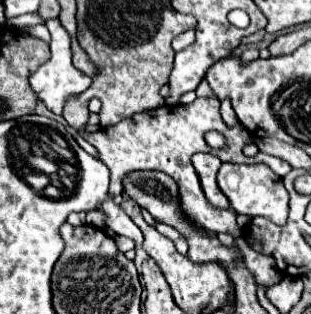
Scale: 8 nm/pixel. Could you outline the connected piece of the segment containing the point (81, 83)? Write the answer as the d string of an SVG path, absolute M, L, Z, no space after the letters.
M59 17L47 19L45 25L47 25L47 29L51 33L51 43L49 43L51 45L51 59L47 63L43 63L35 71L35 75L31 75L29 81L31 81L31 87L37 93L37 97L47 105L47 109L53 111L55 115L61 115L61 109L63 109L63 103L67 101L67 97L85 91L91 85L91 77L87 77L85 73L75 69L75 65L71 61L71 37L65 31L65 27L61 25Z

